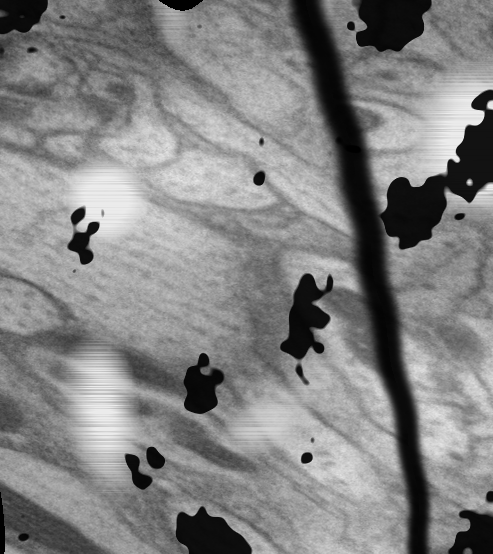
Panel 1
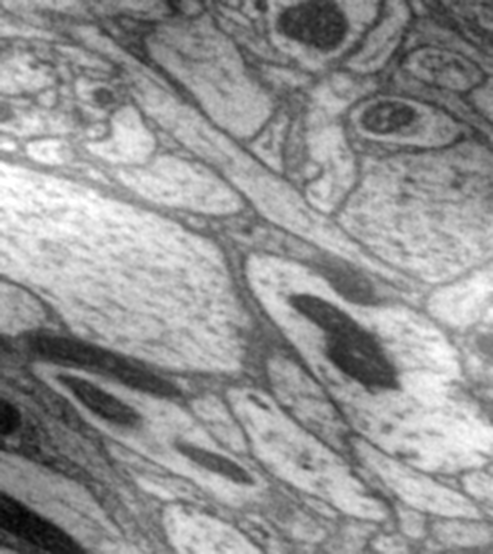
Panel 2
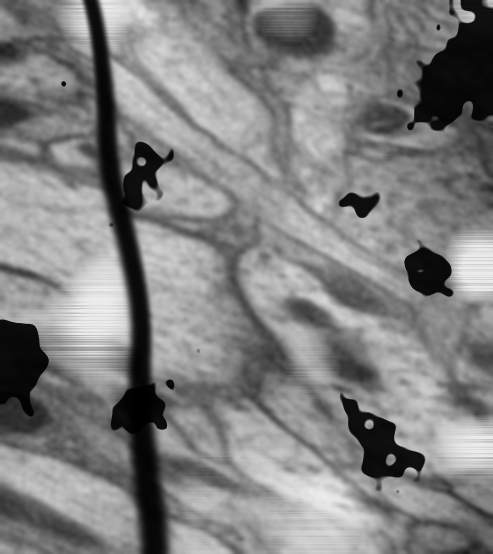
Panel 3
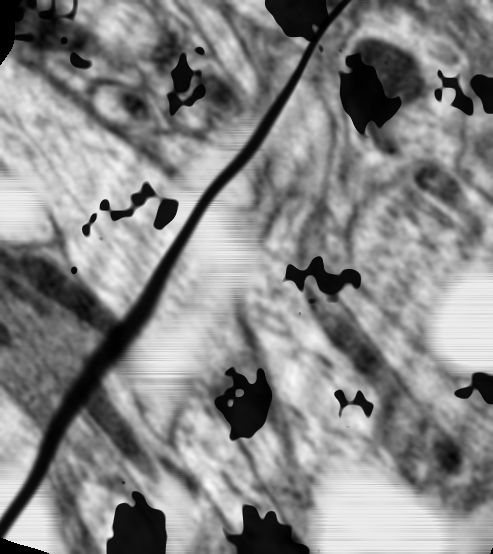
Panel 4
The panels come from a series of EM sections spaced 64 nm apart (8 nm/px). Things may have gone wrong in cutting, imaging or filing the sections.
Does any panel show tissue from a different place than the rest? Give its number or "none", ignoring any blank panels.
none

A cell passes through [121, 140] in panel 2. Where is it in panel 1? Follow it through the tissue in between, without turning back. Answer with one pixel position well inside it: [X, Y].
[147, 143]

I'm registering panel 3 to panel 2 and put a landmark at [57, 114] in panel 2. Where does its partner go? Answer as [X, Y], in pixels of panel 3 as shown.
[79, 112]

